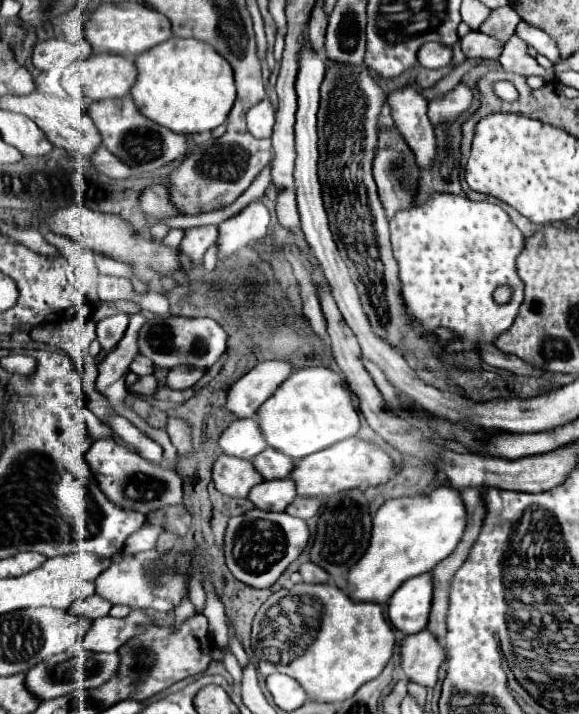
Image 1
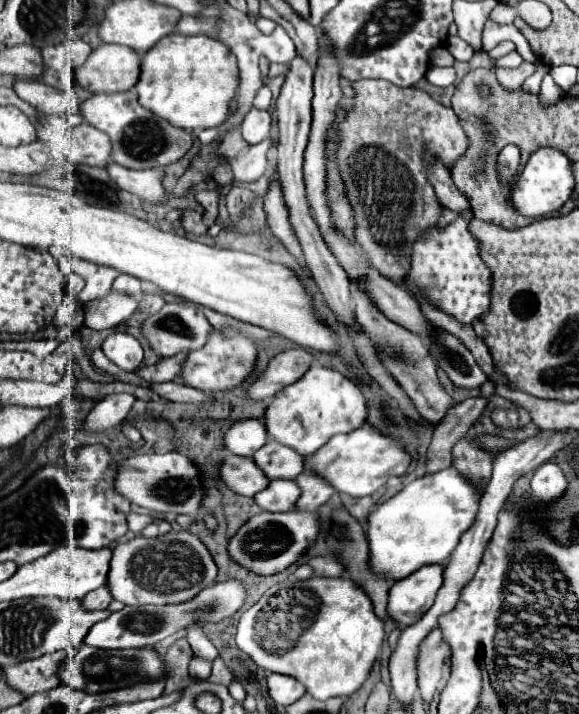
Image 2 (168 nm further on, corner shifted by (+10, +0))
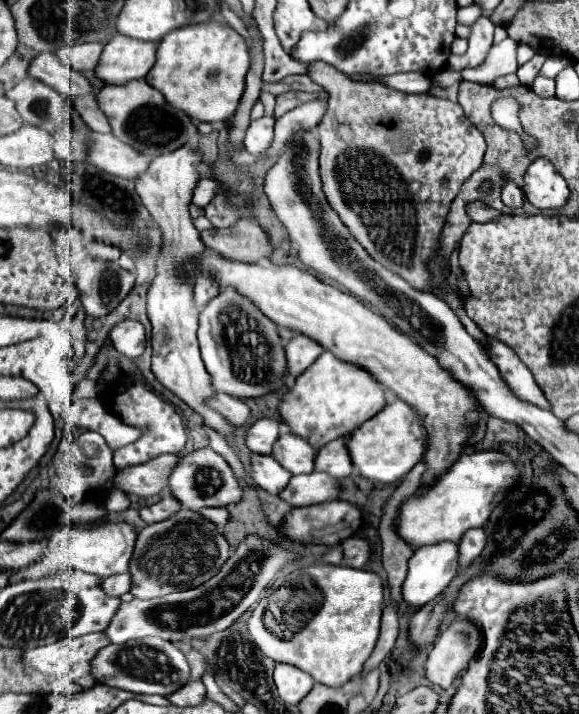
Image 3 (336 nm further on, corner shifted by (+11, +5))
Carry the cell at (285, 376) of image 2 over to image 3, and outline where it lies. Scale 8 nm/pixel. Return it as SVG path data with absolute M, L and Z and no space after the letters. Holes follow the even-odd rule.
M296 334L296 338L292 338L284 350L288 374L294 378L300 376L308 368L308 364L312 364L322 354L322 346L302 334Z

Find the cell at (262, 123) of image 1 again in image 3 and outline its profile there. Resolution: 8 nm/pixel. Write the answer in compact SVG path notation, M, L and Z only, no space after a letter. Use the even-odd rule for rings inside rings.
M262 116L258 120L252 120L246 130L246 140L244 140L246 150L254 156L262 156L272 142L272 128L274 128L272 116Z

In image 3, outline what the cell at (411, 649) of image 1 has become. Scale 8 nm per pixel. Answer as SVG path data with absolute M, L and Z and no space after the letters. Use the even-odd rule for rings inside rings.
M454 620L436 638L428 660L426 680L432 688L448 690L466 670L468 660L480 648L480 630L468 620Z

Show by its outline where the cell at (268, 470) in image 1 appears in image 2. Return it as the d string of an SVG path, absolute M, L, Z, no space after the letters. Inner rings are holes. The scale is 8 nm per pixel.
M269 441L265 447L261 447L253 455L253 461L257 461L269 479L297 479L305 469L303 455L277 441Z

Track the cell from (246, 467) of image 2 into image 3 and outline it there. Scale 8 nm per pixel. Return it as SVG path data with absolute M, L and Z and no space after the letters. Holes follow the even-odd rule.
M250 454L250 468L252 468L252 480L258 484L262 490L268 494L278 494L284 484L290 480L290 472L286 472L272 456L260 456L260 454Z

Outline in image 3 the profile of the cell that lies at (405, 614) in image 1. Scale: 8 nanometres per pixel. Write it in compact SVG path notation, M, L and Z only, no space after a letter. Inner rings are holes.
M456 544L418 548L410 558L408 576L402 584L402 600L420 608L438 596L456 574Z

